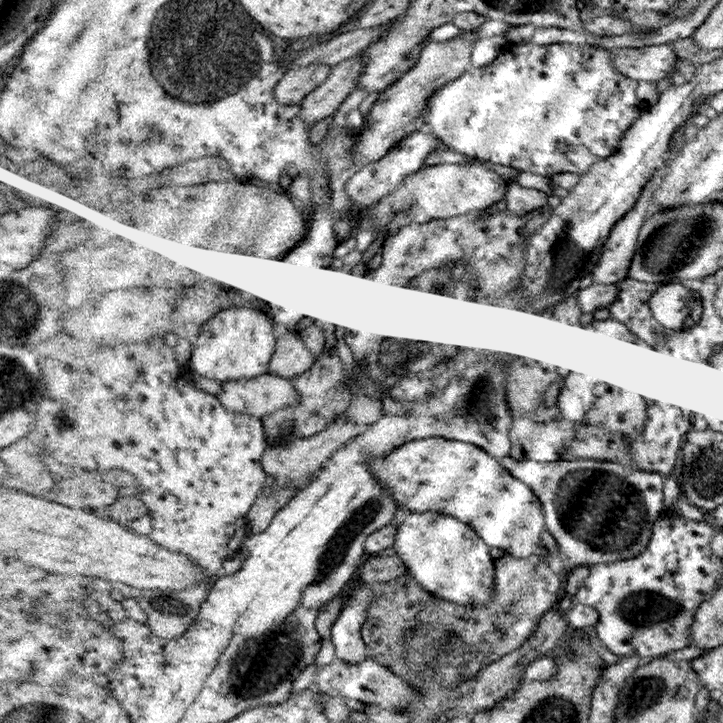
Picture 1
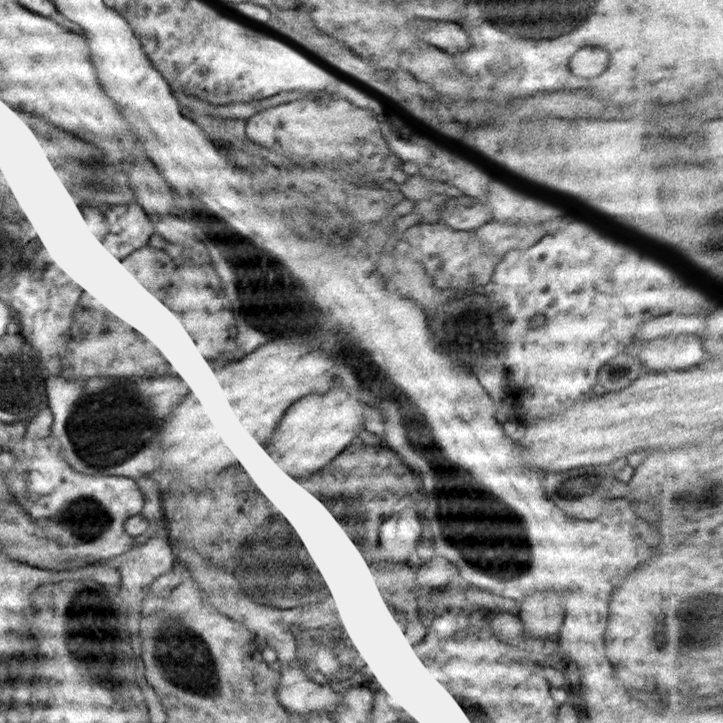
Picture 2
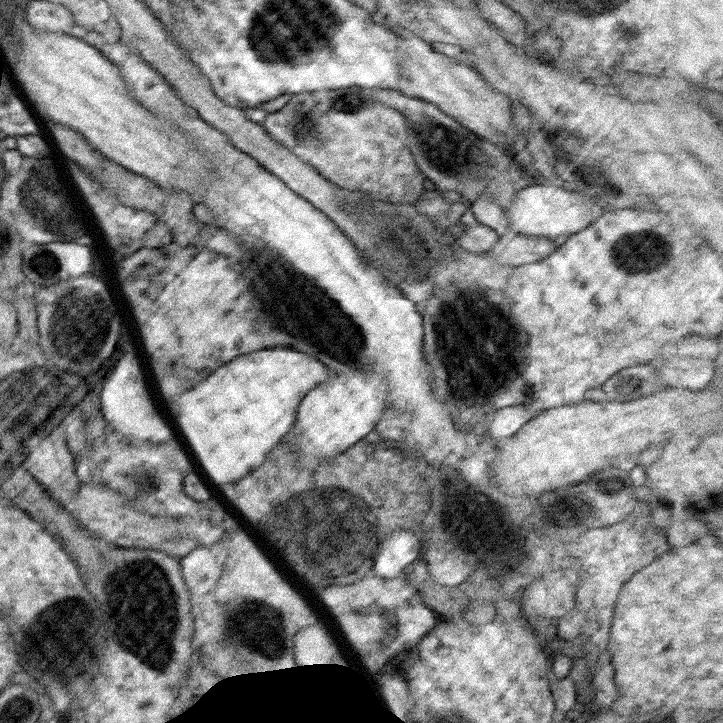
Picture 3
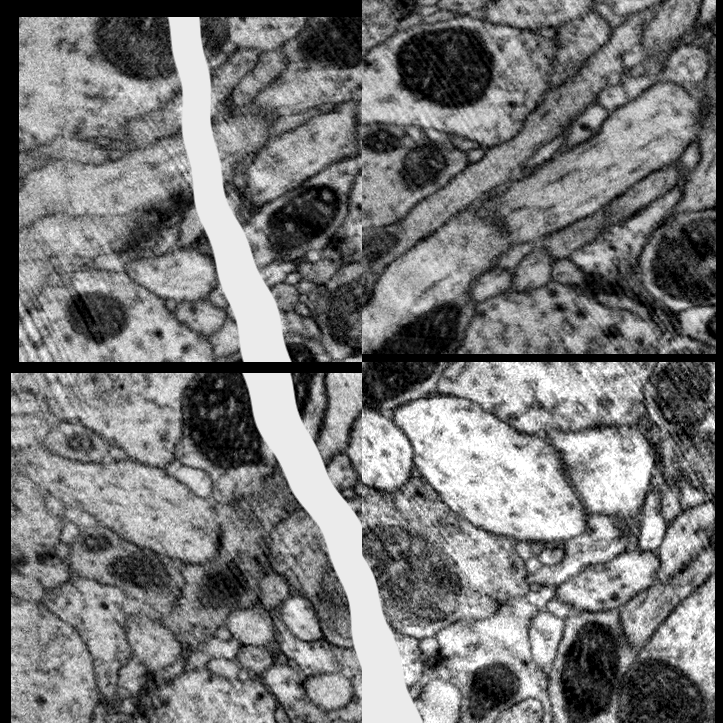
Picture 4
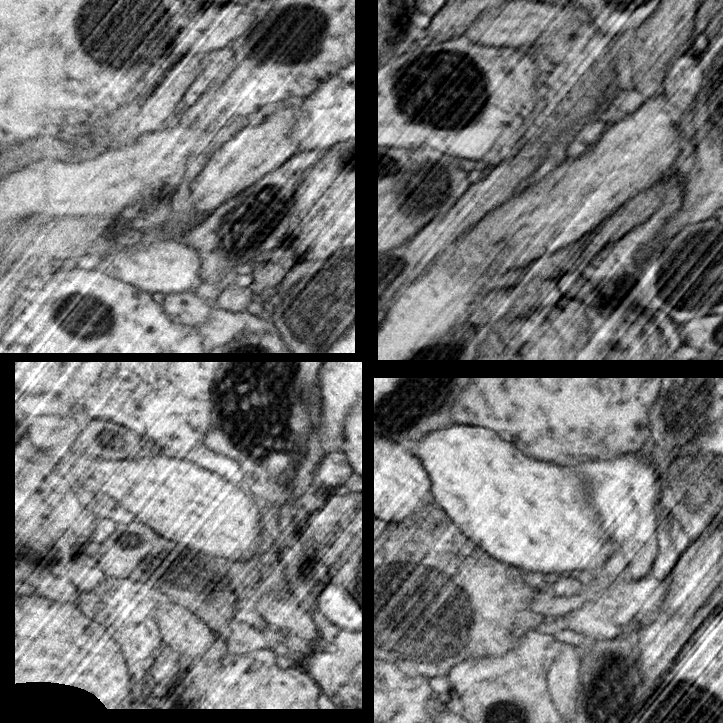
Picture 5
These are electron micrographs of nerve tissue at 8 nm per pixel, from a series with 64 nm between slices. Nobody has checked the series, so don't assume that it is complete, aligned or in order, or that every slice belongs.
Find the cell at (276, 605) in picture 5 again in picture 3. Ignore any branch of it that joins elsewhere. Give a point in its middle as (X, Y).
(447, 571)

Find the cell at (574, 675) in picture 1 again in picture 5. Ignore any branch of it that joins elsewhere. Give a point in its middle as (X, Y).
(505, 699)

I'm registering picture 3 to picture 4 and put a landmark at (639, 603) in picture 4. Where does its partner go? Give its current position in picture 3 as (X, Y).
(95, 541)

